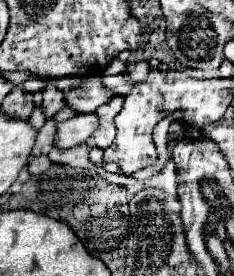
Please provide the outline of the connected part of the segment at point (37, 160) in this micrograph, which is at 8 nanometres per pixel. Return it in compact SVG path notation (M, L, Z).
M40 155L40 157L34 157L34 159L28 161L28 171L30 171L30 175L40 175L40 173L44 173L48 167L50 167L50 159L48 159L46 155Z

